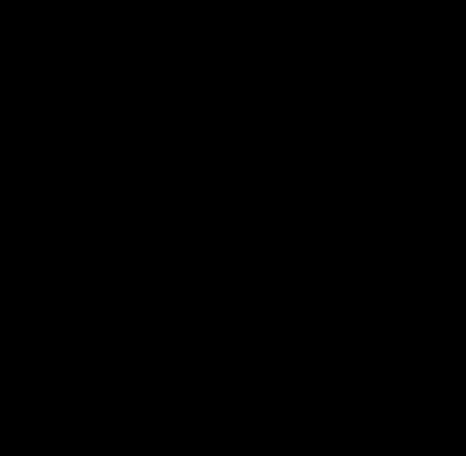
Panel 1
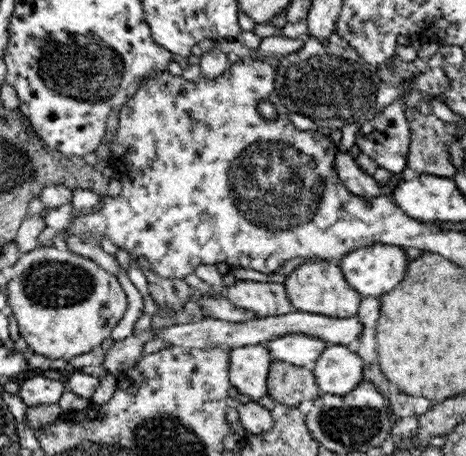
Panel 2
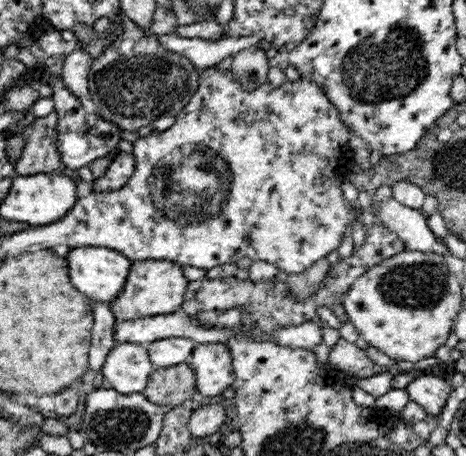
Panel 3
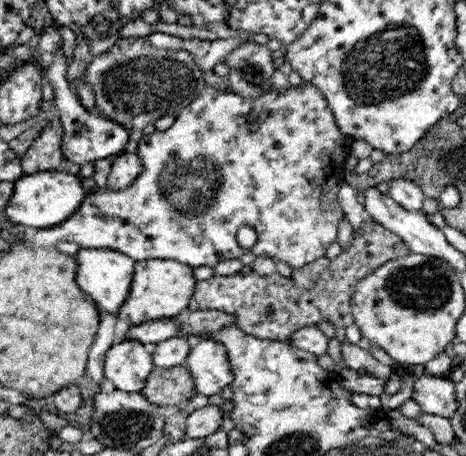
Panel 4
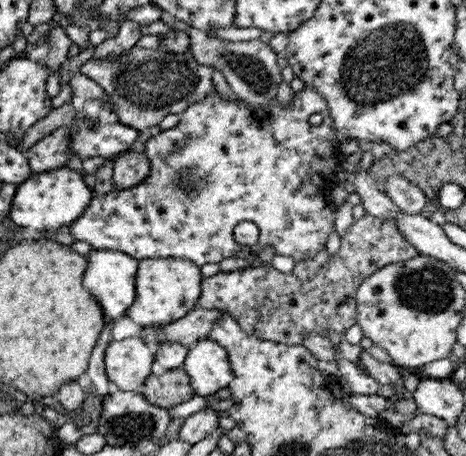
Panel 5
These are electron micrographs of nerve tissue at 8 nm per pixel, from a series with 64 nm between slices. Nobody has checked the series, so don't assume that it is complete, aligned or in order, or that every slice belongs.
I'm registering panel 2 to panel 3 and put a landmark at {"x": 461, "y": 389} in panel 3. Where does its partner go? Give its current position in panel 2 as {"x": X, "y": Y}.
{"x": 4, "y": 389}

